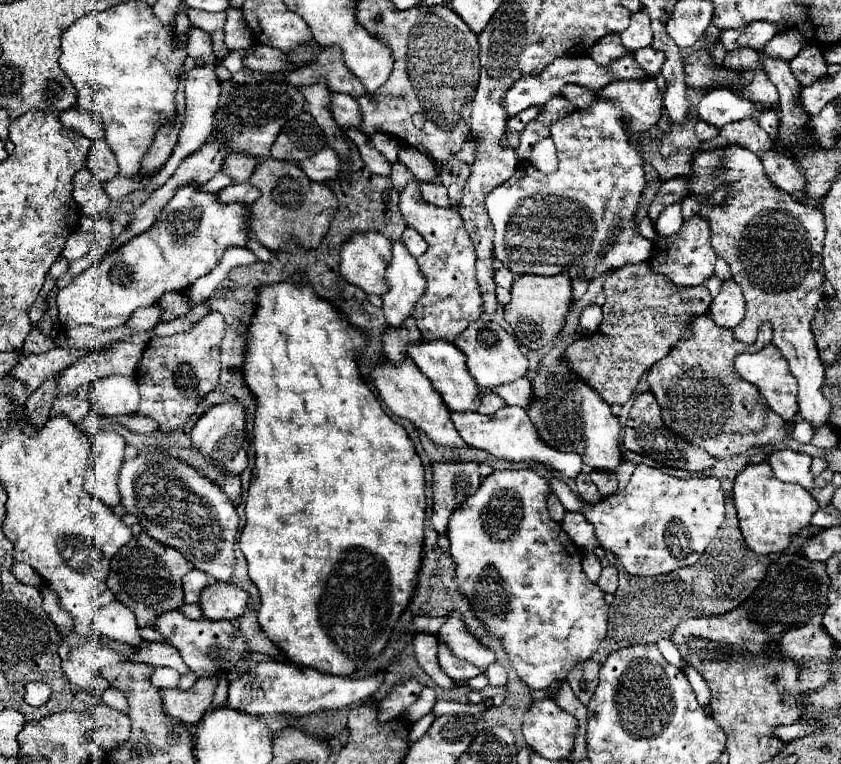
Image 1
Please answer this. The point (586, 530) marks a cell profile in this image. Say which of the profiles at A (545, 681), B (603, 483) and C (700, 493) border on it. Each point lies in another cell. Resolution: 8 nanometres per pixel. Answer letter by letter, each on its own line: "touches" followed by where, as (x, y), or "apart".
A: touches (570, 539)
B: apart
C: touches (588, 522)

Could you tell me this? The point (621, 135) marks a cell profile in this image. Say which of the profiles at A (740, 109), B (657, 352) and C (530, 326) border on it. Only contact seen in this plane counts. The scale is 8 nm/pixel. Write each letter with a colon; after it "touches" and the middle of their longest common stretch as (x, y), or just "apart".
A: apart
B: touches (628, 263)
C: touches (545, 274)

